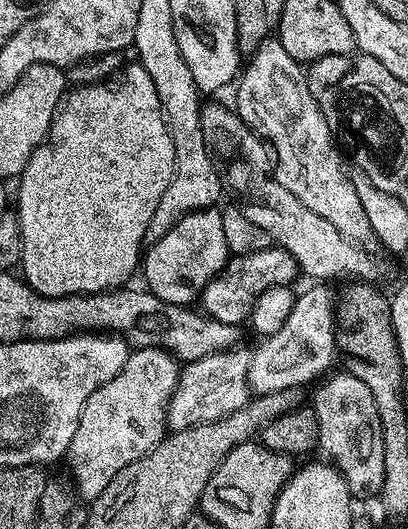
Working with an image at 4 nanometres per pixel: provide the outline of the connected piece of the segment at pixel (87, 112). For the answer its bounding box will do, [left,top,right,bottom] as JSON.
[18,63,174,297]

